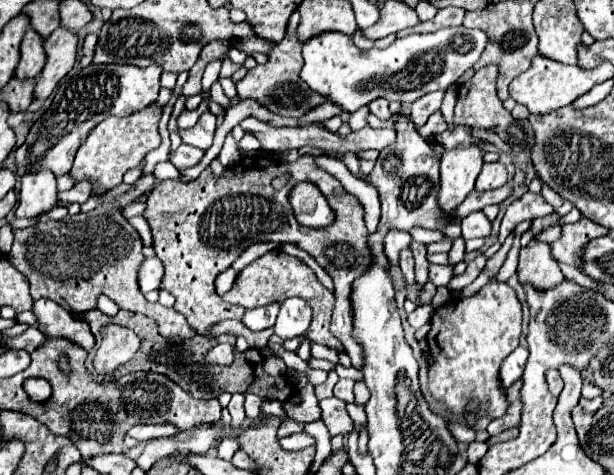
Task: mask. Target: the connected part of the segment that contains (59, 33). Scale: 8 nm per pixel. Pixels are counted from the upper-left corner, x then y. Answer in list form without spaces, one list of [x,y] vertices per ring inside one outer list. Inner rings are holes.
[[[57,27],[49,39],[45,39],[45,53],[47,61],[43,71],[37,75],[37,85],[33,99],[43,101],[51,95],[51,91],[57,87],[57,83],[71,71],[77,55],[77,35]]]

